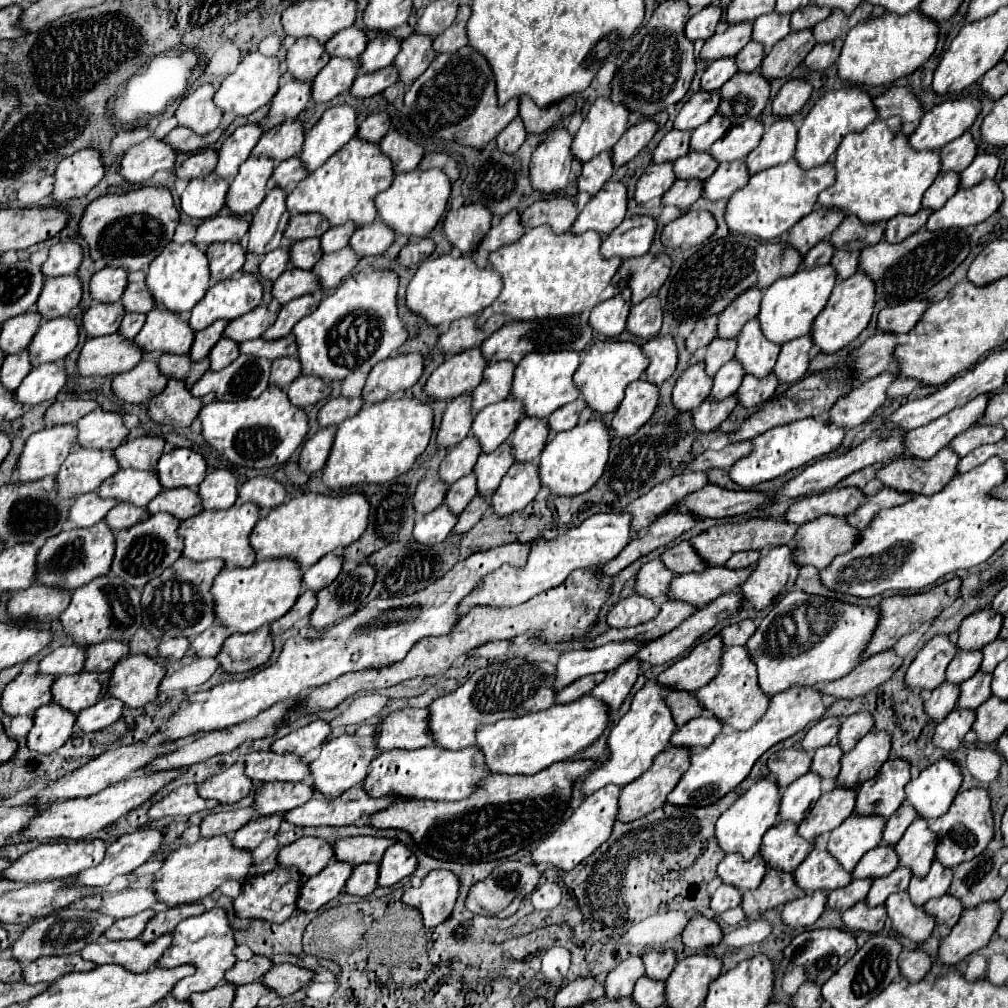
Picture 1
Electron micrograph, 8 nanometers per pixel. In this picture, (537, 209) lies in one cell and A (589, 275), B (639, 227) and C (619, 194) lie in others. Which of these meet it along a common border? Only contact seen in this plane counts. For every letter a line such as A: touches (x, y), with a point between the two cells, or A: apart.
A: touches (548, 227)
B: apart
C: touches (573, 222)

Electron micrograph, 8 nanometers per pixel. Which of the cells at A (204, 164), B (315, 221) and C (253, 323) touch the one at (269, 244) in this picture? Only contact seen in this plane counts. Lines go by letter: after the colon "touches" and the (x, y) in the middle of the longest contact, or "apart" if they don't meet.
A: apart
B: touches (284, 229)
C: apart

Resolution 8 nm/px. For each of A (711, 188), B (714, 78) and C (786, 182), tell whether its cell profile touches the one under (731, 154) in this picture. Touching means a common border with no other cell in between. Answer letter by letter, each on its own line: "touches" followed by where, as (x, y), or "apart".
A: touches (731, 161)
B: apart
C: apart

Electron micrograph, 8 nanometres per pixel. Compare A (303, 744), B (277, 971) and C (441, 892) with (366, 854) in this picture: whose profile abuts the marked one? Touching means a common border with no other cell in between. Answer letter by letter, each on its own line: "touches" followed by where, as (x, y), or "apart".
A: apart
B: apart
C: apart

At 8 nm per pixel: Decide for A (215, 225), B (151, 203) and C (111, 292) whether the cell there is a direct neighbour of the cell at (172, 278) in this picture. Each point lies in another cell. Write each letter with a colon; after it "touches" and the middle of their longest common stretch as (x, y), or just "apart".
A: touches (197, 245)
B: touches (158, 254)
C: apart

